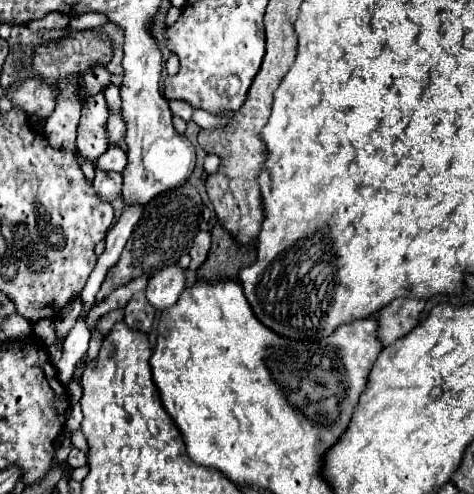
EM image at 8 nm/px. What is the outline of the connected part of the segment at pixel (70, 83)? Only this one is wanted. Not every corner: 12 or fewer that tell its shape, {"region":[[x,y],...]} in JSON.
{"region":[[78,76],[59,80],[61,94],[43,132],[53,148],[73,152],[83,106]]}

